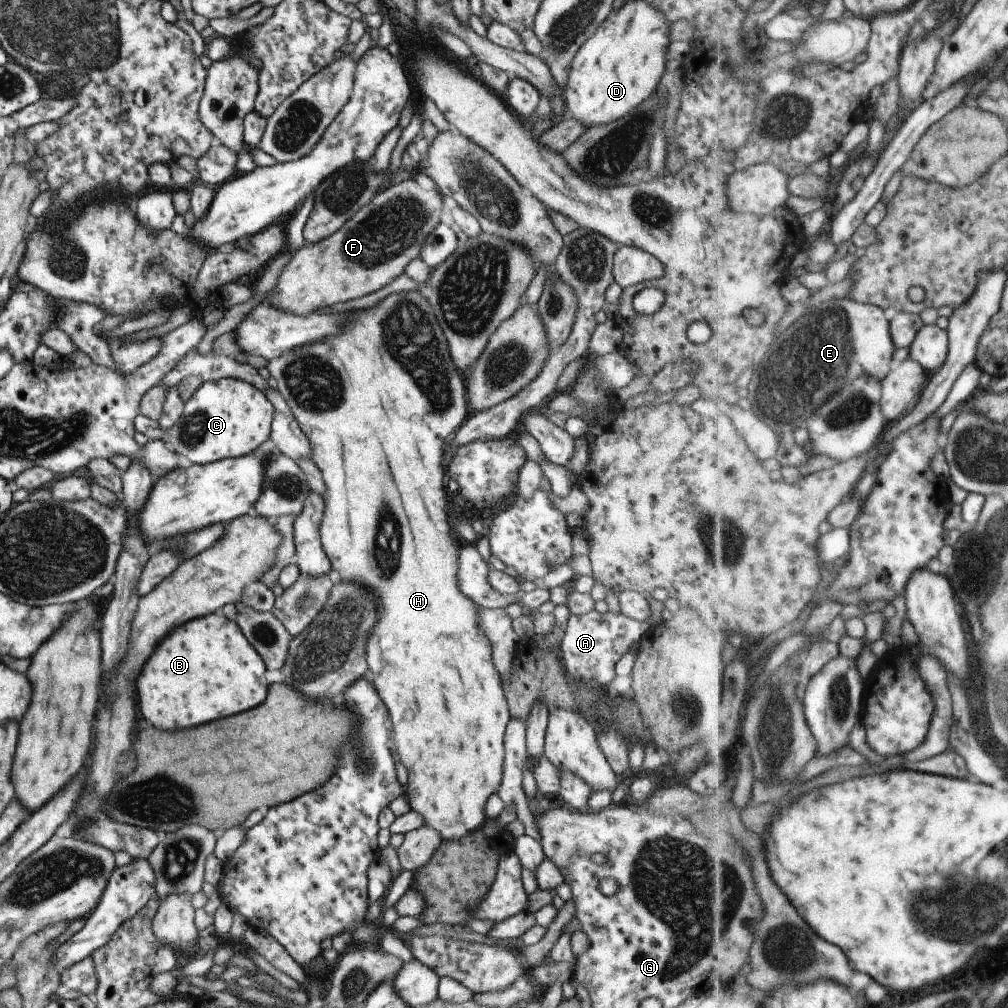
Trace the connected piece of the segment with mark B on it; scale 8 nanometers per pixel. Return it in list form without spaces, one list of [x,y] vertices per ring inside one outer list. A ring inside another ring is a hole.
[[[219,611],[189,620],[161,640],[161,644],[137,676],[139,714],[159,728],[185,730],[213,718],[225,718],[245,712],[265,700],[268,686],[265,683],[265,670],[261,657],[249,646],[235,621],[227,619]]]

